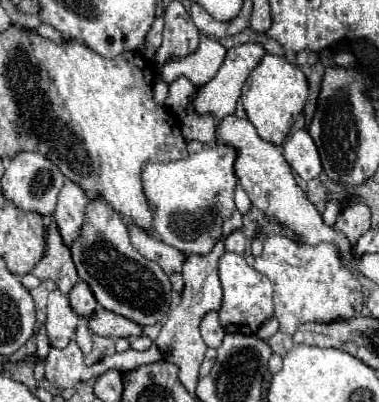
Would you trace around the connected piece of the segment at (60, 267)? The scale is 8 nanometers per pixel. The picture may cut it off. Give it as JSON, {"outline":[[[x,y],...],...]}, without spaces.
{"outline":[[[51,221],[47,227],[47,251],[45,257],[37,263],[33,269],[33,275],[39,279],[51,279],[57,283],[57,289],[67,295],[77,283],[79,275],[71,261],[69,247],[61,243],[61,233],[57,231],[57,225]]]}

